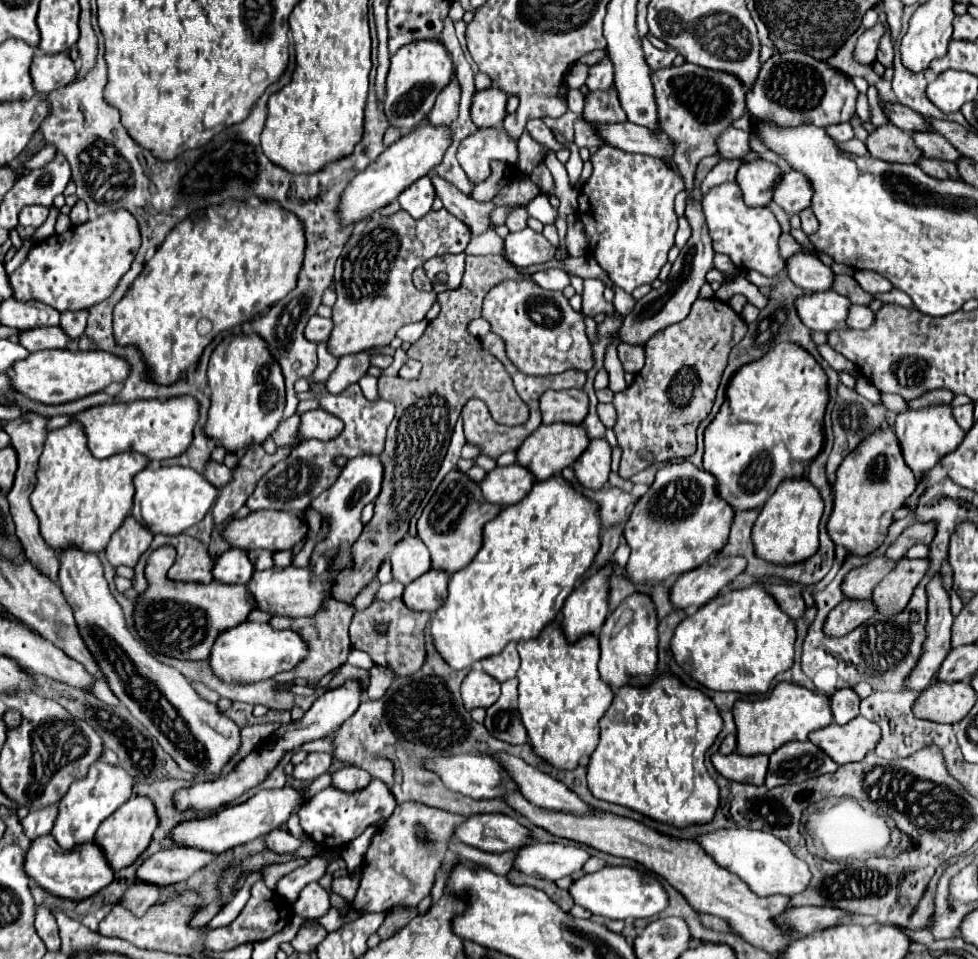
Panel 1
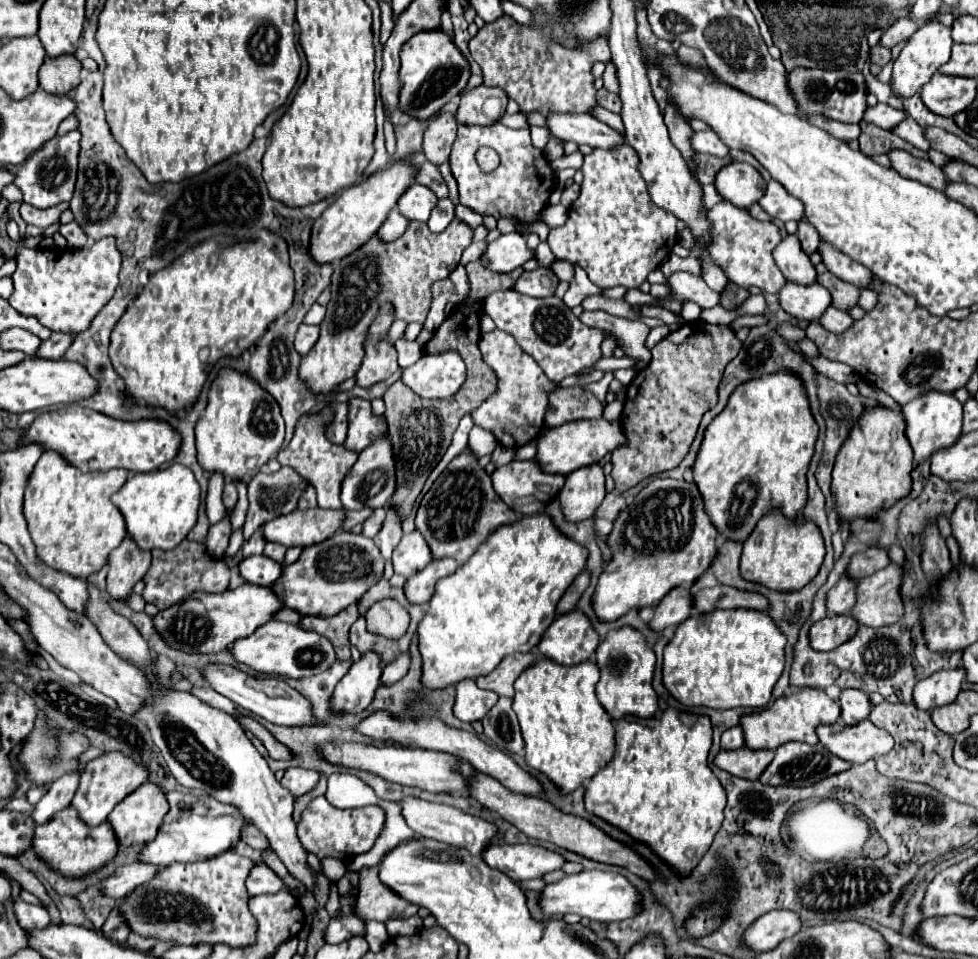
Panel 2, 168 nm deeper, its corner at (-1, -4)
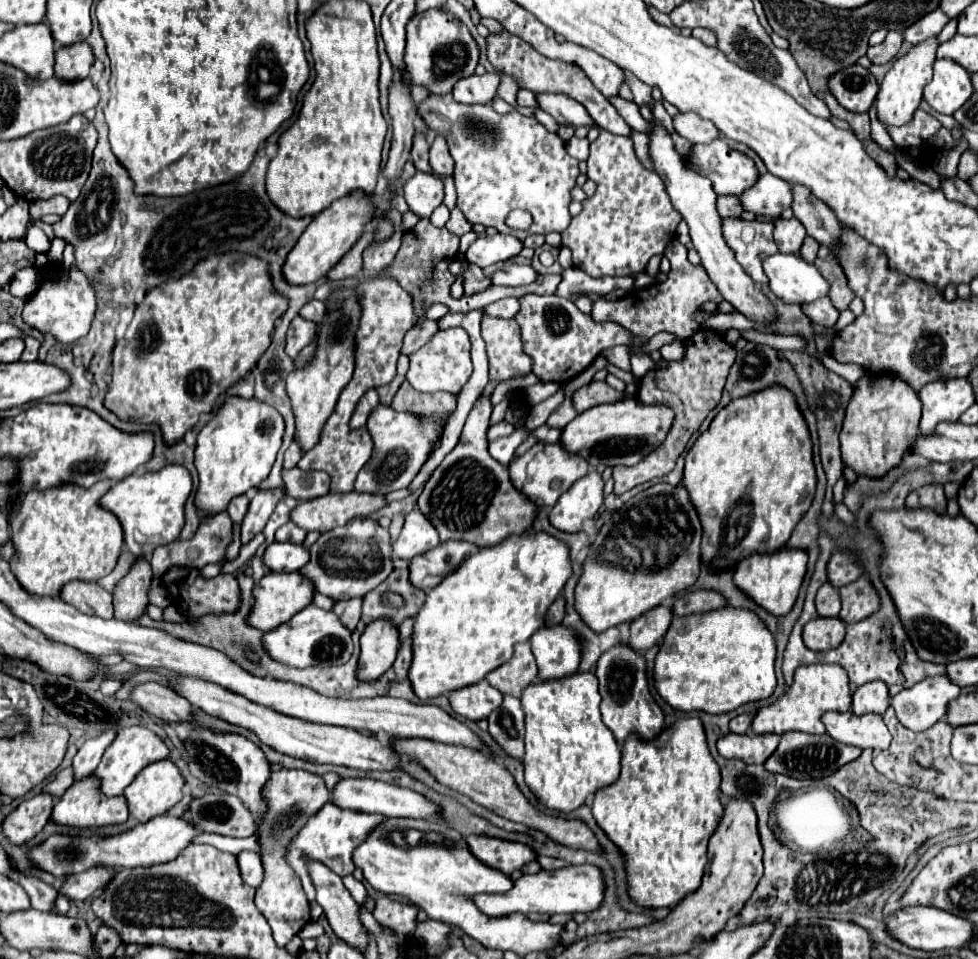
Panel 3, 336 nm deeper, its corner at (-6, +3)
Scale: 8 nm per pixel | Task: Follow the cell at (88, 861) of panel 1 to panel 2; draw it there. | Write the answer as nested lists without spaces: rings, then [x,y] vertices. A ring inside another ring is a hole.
[[[71,808],[67,812],[59,812],[51,824],[35,828],[33,834],[33,852],[39,860],[43,860],[51,870],[65,878],[85,878],[95,870],[107,866],[117,854],[117,840],[111,826],[103,822],[99,828],[87,828]]]

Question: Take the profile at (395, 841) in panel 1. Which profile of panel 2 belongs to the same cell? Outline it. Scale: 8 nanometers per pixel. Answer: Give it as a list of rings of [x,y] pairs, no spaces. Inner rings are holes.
[[[379,866],[363,868],[359,872],[359,896],[355,914],[357,918],[365,920],[379,920],[385,922],[393,916],[413,916],[417,914],[419,906],[403,900],[399,894],[391,892],[381,880],[379,880]]]

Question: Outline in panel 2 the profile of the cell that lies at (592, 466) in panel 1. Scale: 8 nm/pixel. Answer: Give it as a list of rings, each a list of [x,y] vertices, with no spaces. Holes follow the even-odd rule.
[[[591,464],[571,472],[565,480],[559,500],[567,520],[585,520],[595,514],[605,498],[605,472],[599,464]]]

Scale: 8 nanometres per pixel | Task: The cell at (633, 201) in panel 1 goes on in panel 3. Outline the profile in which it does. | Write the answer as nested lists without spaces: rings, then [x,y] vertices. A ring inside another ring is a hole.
[[[600,131],[598,139],[590,143],[590,157],[588,157],[588,179],[598,183],[594,197],[586,199],[582,205],[582,213],[572,217],[568,229],[562,233],[562,245],[572,251],[572,265],[588,273],[590,277],[622,277],[640,273],[646,269],[648,259],[652,255],[664,253],[666,245],[674,239],[676,227],[682,221],[680,213],[672,207],[670,197],[664,189],[662,179],[644,169],[638,161],[632,141],[628,137],[620,137],[608,131]]]

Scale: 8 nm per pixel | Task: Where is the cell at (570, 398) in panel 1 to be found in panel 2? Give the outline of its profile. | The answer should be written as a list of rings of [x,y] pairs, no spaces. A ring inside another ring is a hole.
[[[559,388],[551,392],[549,406],[545,412],[547,426],[561,426],[579,418],[601,418],[601,402],[585,388]]]

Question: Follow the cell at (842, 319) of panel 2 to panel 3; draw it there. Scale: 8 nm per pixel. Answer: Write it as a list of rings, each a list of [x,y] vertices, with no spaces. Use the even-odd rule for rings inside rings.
[[[820,297],[816,301],[810,301],[810,303],[802,303],[800,305],[804,315],[814,323],[814,325],[820,325],[820,327],[832,327],[838,319],[838,309],[830,303],[828,297]]]

